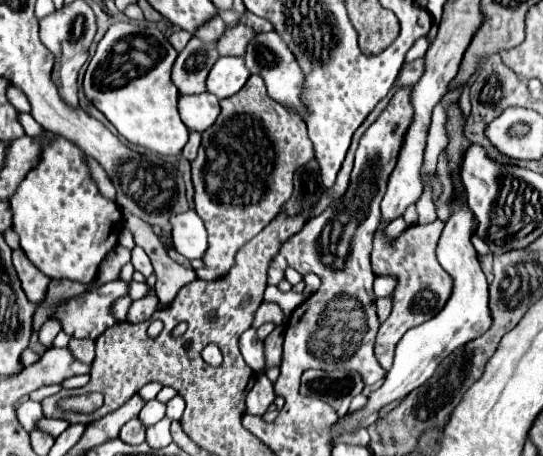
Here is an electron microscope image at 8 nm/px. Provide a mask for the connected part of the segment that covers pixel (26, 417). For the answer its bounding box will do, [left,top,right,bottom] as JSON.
[18,401,42,431]

